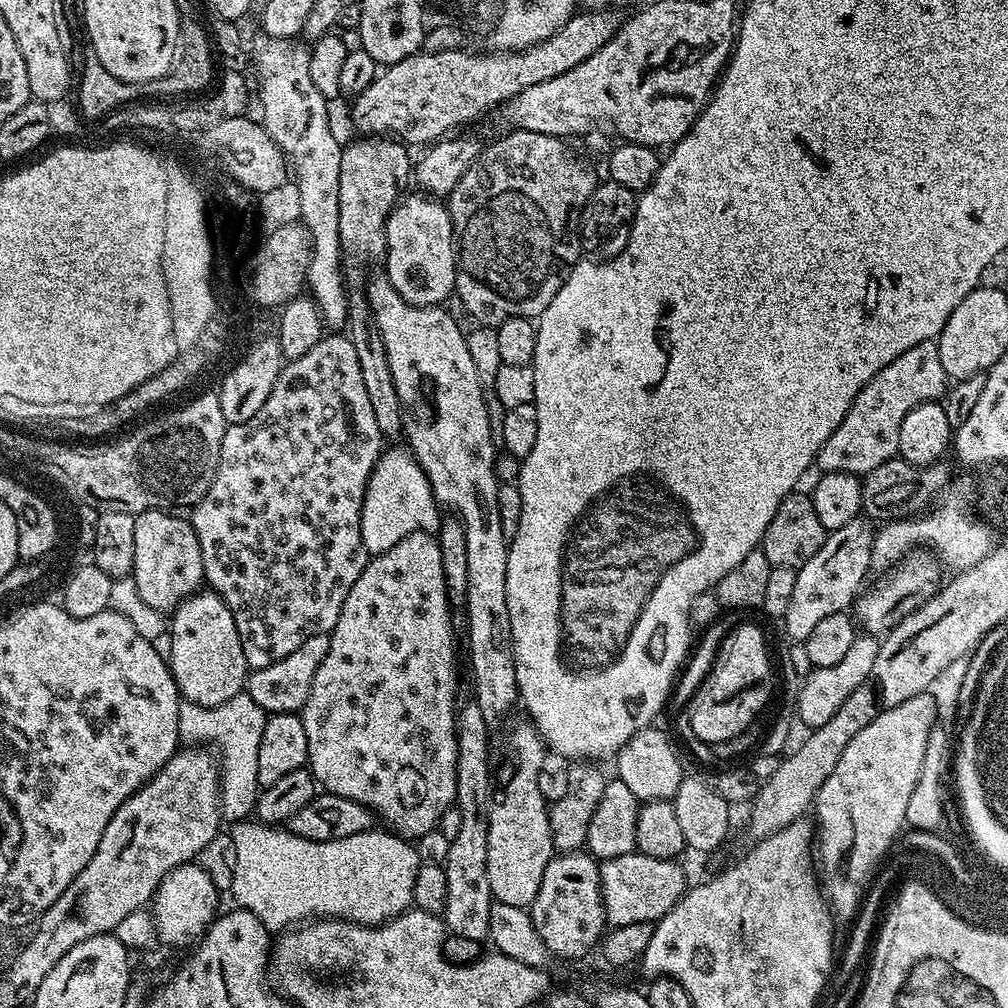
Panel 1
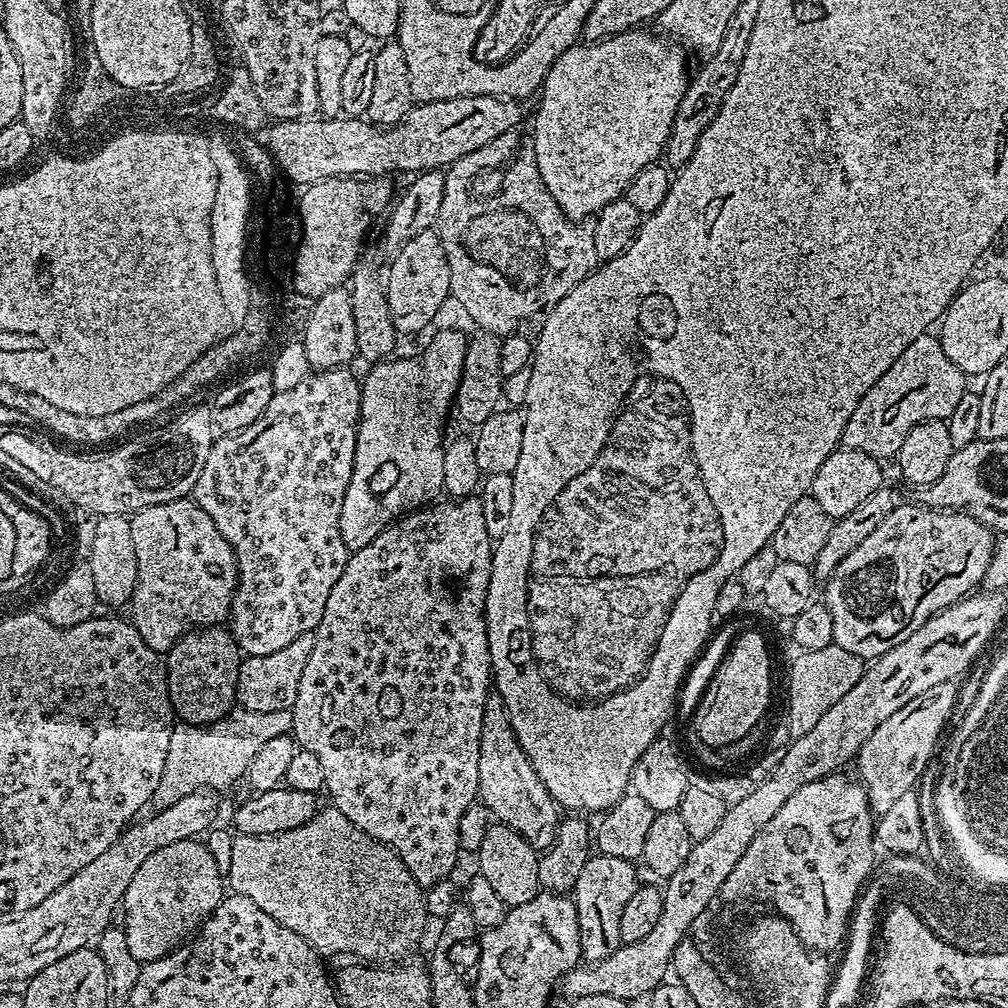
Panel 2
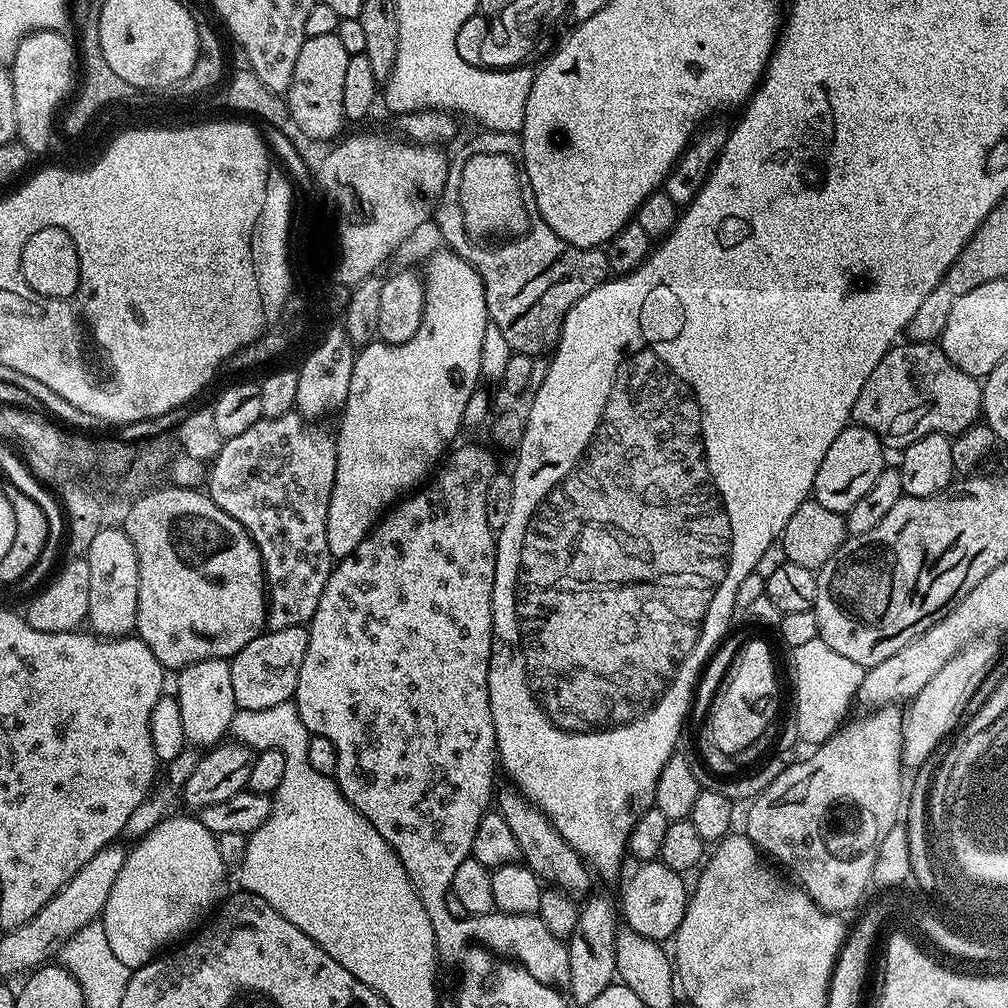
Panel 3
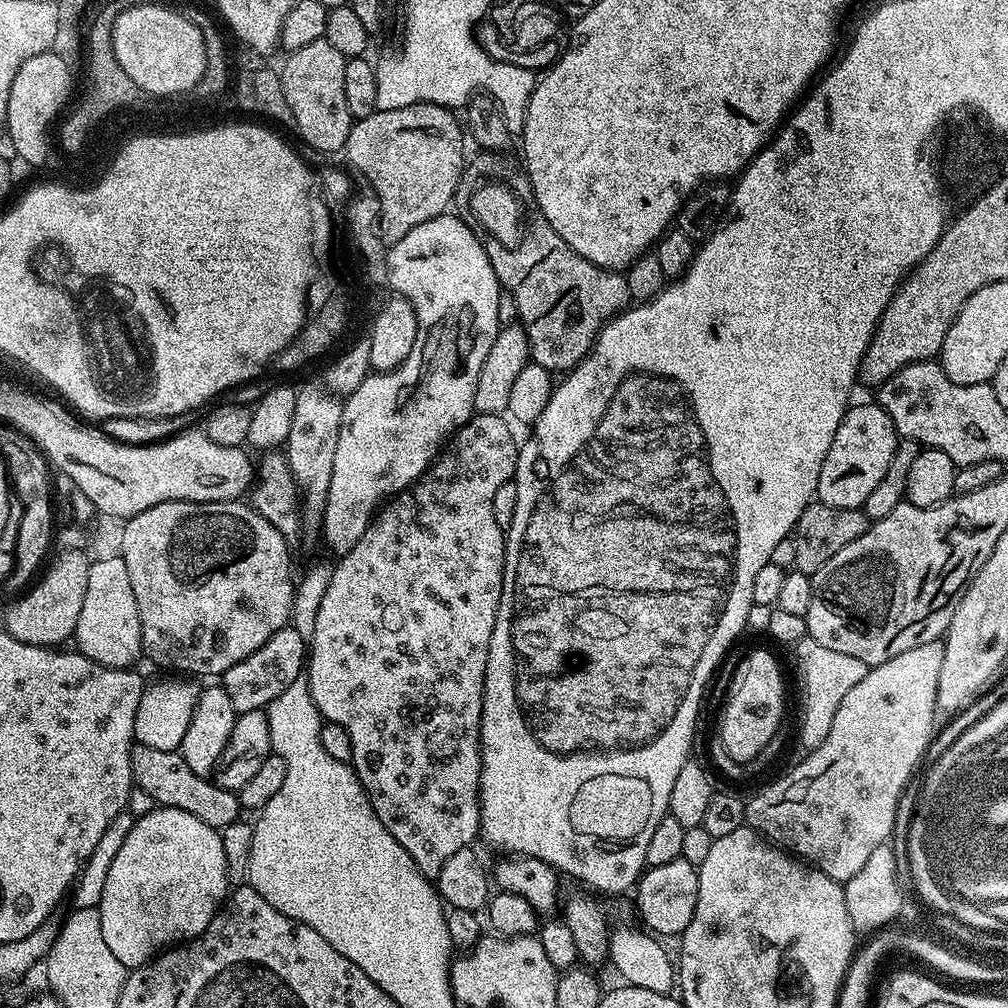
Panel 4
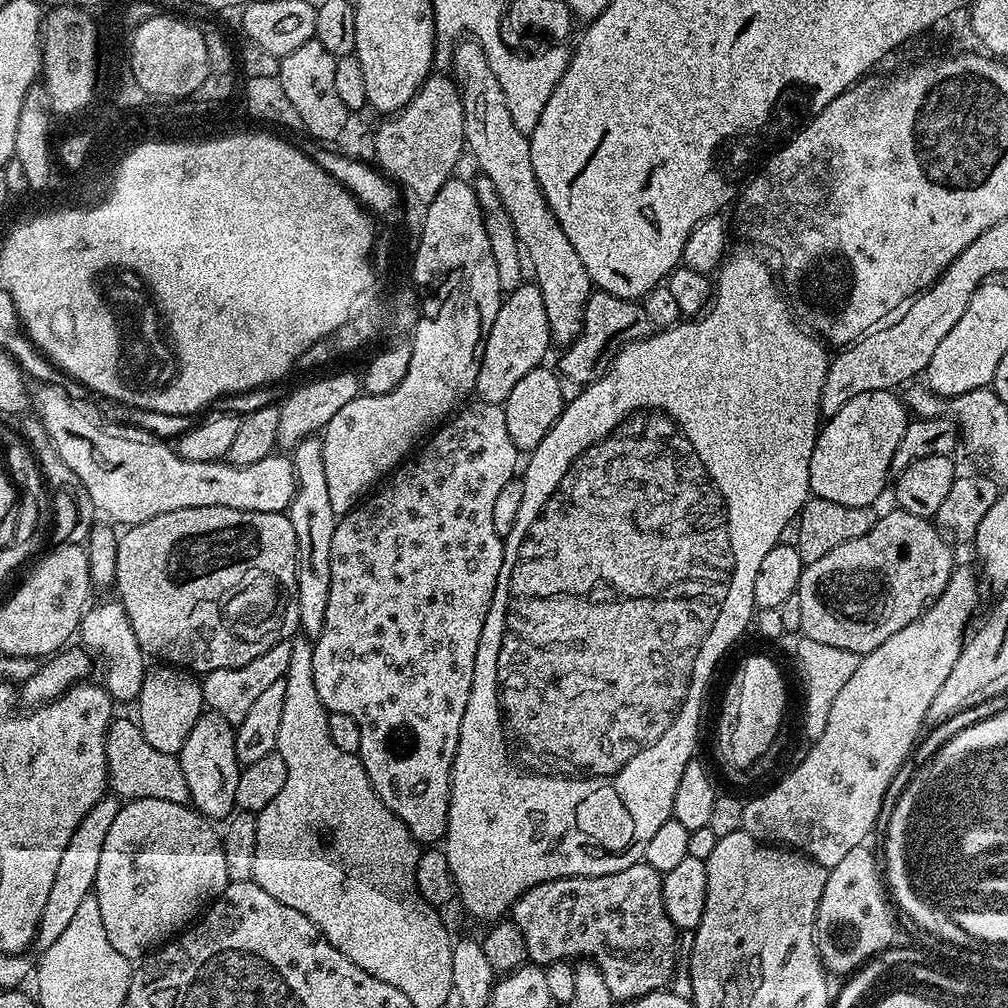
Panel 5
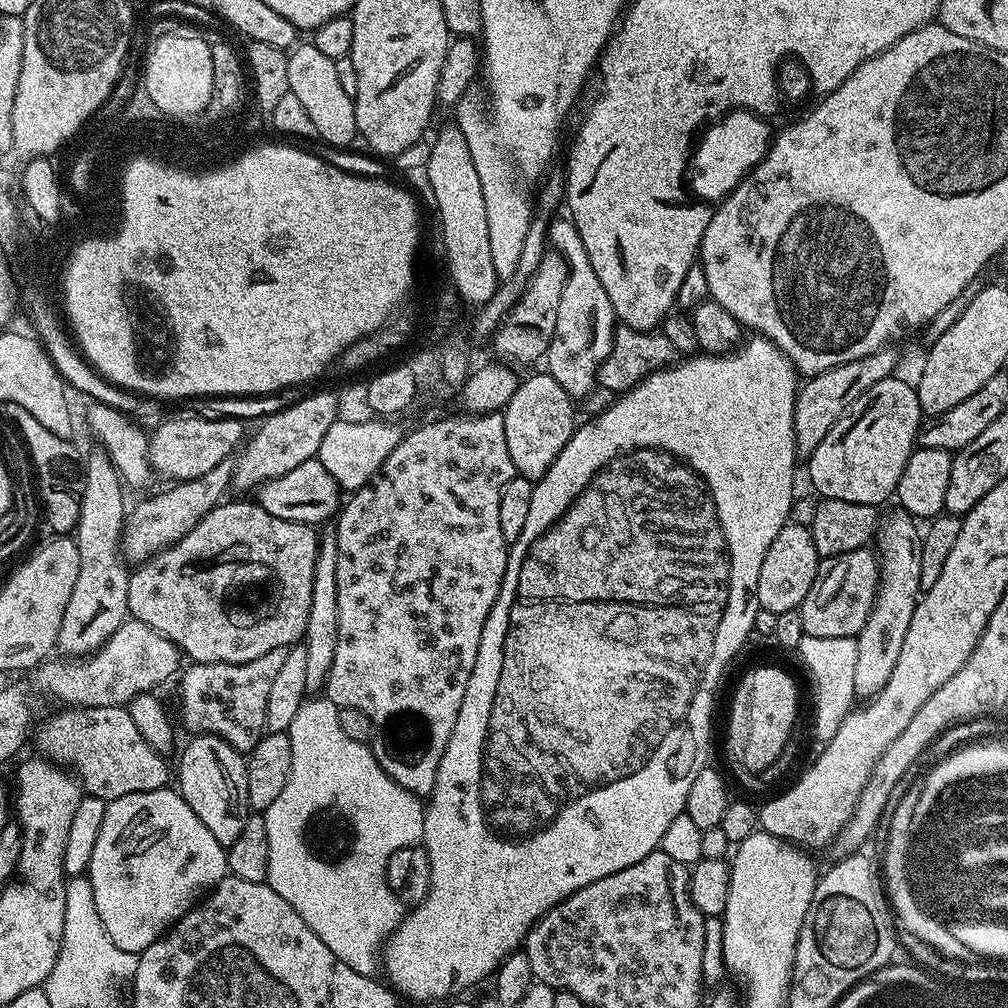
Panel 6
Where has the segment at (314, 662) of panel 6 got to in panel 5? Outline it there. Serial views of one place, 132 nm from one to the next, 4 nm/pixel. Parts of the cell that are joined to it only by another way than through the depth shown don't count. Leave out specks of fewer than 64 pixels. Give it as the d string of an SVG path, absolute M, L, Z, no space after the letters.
M308 436L291 449L292 470L296 473L296 493L287 516L296 535L296 577L298 578L299 631L309 638L322 634L326 605L330 599L330 542L338 517L330 506L330 486L326 486L326 462L322 462L323 439Z

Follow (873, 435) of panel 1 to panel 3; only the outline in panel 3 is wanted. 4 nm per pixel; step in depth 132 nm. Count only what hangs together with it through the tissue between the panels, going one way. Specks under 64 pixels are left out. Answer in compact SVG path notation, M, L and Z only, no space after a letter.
M900 342L885 354L878 370L866 378L858 402L854 402L851 423L861 428L868 428L876 435L885 449L902 450L918 438L931 432L941 432L943 436L956 436L981 419L984 406L984 390L977 377L966 374L946 358L936 342Z

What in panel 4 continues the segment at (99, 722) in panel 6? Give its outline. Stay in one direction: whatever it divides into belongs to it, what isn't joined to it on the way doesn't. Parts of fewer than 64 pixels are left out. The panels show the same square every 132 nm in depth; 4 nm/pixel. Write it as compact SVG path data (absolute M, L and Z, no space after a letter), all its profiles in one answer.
M133 743L132 753L130 754L130 766L132 767L132 783L137 789L140 788L161 808L177 808L186 810L186 814L194 814L194 818L199 818L201 822L206 822L206 826L217 830L230 826L230 822L241 819L242 809L240 797L237 793L220 788L207 776L194 774L190 766L186 766L186 758L182 758L179 751L154 750L151 746Z

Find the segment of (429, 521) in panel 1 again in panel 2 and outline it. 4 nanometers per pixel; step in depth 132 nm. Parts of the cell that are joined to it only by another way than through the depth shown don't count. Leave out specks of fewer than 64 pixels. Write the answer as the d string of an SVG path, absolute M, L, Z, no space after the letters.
M440 332L424 348L420 360L396 360L389 358L373 363L372 368L365 376L362 376L360 386L360 425L356 435L356 449L354 450L354 466L352 467L352 477L350 486L346 486L346 498L342 498L342 518L340 519L340 529L342 530L342 542L346 542L349 553L362 550L362 546L370 546L382 530L393 523L397 518L405 515L409 510L420 510L433 503L444 492L443 484L443 454L446 447L446 437L444 438L444 419L448 416L448 411L452 412L456 392L459 390L460 379L463 376L464 363L466 362L466 352L468 351L468 340L460 332Z

